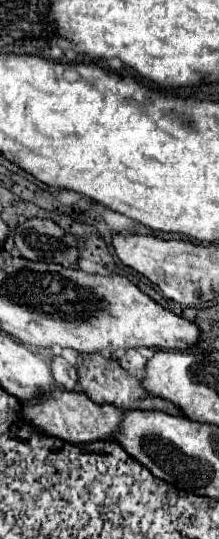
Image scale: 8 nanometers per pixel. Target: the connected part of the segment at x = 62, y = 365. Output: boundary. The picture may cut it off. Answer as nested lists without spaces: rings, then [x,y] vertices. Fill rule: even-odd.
[[[55,356],[51,360],[51,372],[57,384],[65,390],[79,390],[79,374],[77,368],[71,366],[63,356]]]

